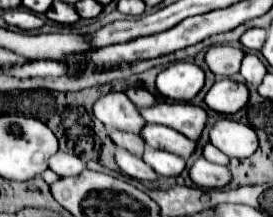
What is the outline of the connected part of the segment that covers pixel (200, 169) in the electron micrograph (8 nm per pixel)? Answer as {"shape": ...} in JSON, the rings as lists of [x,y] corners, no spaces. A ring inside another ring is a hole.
{"shape":[[[198,158],[194,162],[194,166],[190,168],[190,178],[202,190],[220,190],[226,184],[230,184],[232,174],[230,174],[230,170],[226,166],[212,164],[206,158]]]}

